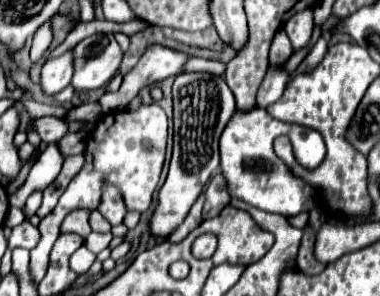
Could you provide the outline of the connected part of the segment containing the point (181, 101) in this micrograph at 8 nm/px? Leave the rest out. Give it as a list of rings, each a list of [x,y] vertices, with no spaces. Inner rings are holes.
[[[180,73],[172,85],[174,97],[174,153],[170,171],[158,191],[158,205],[150,217],[150,233],[168,237],[182,225],[188,211],[206,189],[206,179],[214,173],[214,159],[220,159],[218,139],[236,111],[236,101],[224,77],[212,73]]]

